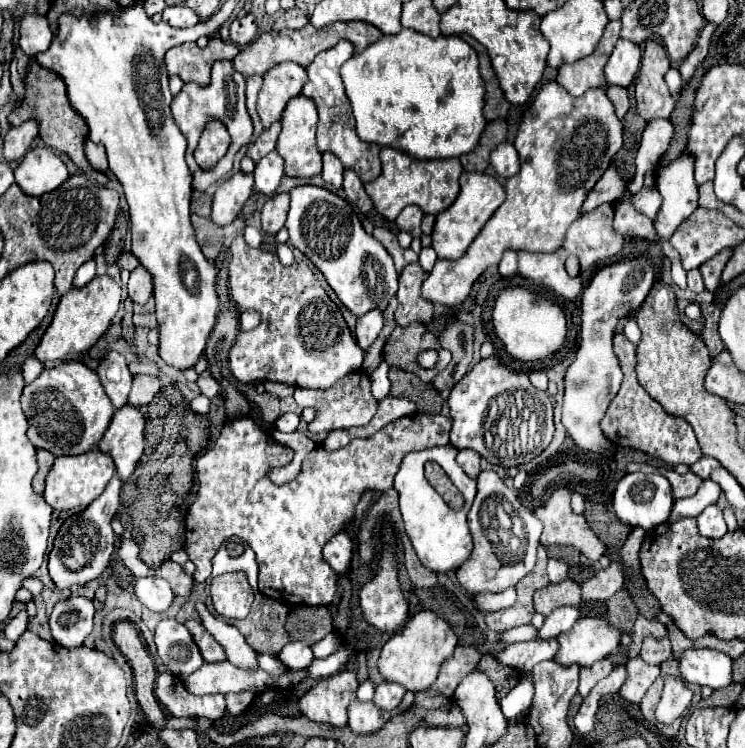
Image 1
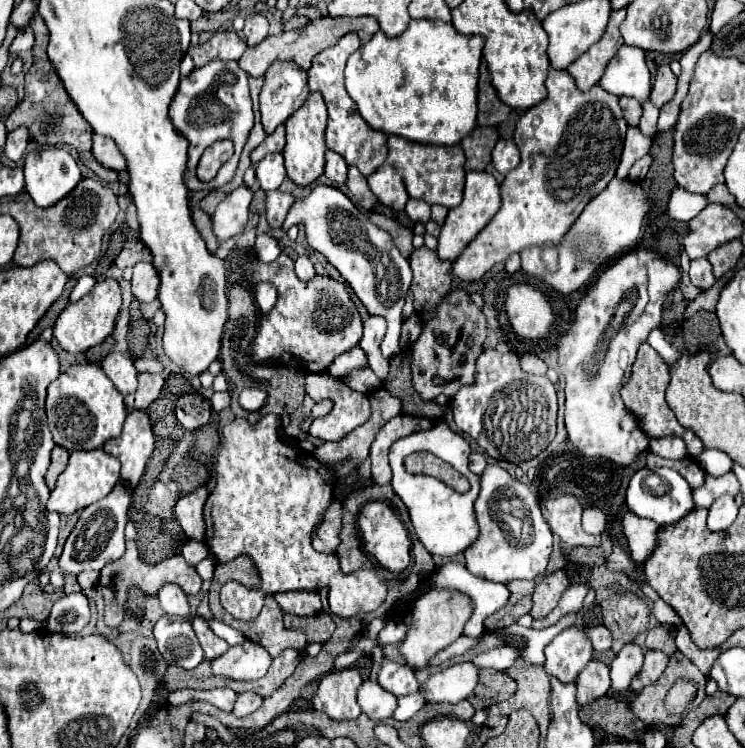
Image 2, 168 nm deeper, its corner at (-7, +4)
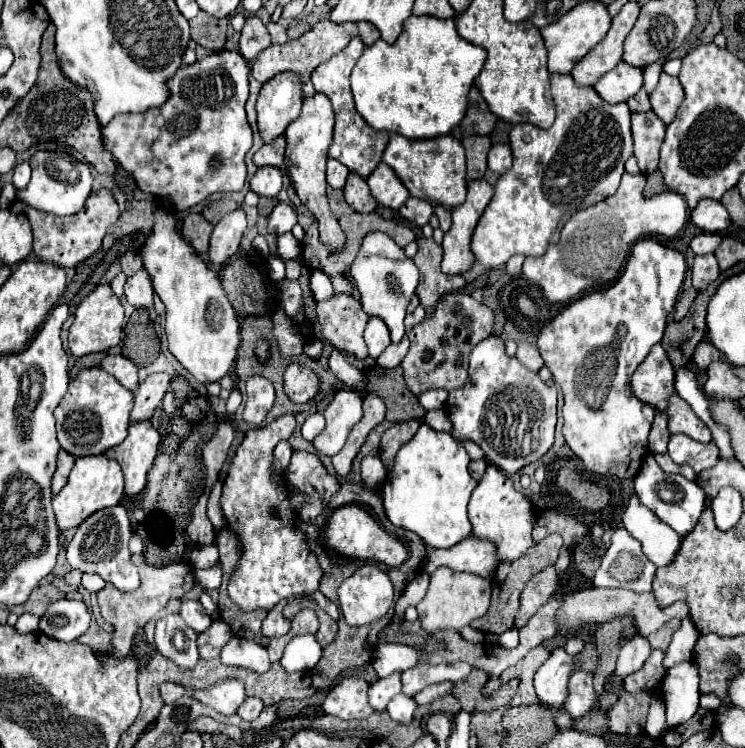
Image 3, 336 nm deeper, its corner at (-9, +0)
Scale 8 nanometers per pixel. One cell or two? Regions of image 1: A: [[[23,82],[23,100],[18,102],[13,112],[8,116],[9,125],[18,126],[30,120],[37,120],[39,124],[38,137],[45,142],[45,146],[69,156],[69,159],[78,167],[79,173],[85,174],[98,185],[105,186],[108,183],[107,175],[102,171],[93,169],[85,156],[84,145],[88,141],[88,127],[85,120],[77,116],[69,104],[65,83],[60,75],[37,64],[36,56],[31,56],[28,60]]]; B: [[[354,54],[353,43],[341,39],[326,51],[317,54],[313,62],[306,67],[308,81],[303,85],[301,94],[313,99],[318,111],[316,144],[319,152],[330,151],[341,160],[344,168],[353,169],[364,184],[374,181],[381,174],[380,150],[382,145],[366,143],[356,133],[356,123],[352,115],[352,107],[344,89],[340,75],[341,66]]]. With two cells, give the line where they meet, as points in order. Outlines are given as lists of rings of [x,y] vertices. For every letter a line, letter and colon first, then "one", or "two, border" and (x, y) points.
A: one
B: one

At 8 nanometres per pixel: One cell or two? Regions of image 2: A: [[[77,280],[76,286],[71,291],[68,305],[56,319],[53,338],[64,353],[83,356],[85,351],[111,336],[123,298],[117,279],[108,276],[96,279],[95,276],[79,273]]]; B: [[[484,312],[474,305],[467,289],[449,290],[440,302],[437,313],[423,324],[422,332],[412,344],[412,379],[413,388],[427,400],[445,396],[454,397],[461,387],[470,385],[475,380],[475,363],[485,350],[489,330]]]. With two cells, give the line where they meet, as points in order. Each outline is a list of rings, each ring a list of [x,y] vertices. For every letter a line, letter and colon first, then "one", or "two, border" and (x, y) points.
A: two, border (97, 279), (89, 291), (77, 300), (69, 302)
B: one

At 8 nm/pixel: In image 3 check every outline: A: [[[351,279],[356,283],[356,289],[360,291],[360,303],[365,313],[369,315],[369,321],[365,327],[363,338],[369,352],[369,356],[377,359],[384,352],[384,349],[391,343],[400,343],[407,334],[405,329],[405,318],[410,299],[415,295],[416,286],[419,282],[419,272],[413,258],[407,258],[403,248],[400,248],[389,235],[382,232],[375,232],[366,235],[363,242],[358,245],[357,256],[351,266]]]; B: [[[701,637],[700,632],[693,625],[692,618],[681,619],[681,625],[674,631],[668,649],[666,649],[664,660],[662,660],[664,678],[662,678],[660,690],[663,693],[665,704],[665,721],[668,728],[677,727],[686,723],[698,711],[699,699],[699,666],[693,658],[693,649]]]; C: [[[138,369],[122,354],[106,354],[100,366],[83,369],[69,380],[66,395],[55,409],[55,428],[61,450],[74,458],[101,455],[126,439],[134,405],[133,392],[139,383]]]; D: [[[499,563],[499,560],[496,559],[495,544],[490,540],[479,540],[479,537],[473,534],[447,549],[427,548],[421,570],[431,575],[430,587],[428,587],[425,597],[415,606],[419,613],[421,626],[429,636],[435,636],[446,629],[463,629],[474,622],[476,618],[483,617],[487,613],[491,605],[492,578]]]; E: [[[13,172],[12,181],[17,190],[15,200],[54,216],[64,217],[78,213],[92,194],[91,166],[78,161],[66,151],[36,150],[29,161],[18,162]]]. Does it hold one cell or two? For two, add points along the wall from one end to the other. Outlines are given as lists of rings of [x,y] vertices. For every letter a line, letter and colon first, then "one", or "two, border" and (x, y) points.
A: two, border (369, 316), (377, 316), (385, 324), (391, 342)
B: two, border (692, 658), (677, 662), (665, 671)
C: two, border (99, 366), (116, 379), (132, 392)
D: two, border (430, 574), (442, 565), (458, 571), (473, 572), (491, 579)
E: two, border (29, 161), (29, 179), (25, 186), (17, 192)

